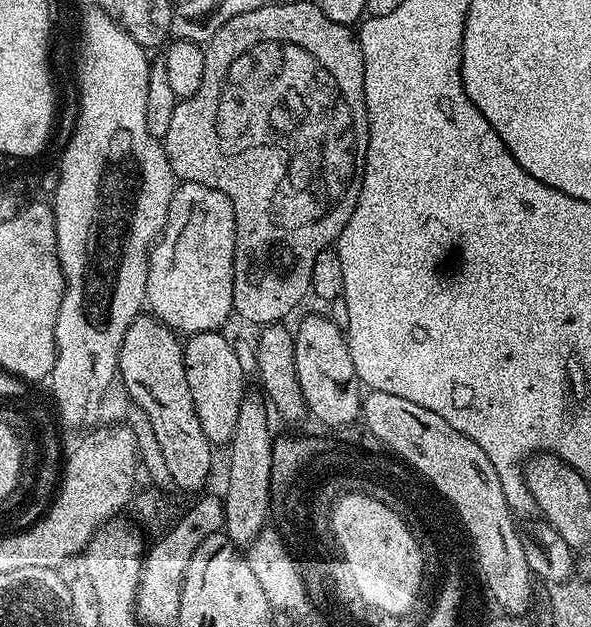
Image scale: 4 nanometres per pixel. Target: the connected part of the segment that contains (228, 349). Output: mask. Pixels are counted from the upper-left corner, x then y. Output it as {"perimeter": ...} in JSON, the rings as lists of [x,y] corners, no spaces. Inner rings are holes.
{"perimeter":[[[195,332],[184,341],[185,373],[187,386],[191,386],[191,398],[195,402],[195,414],[199,414],[199,426],[207,434],[210,445],[228,445],[235,434],[235,421],[239,418],[239,406],[245,400],[247,374],[239,366],[233,340],[216,332]]]}

